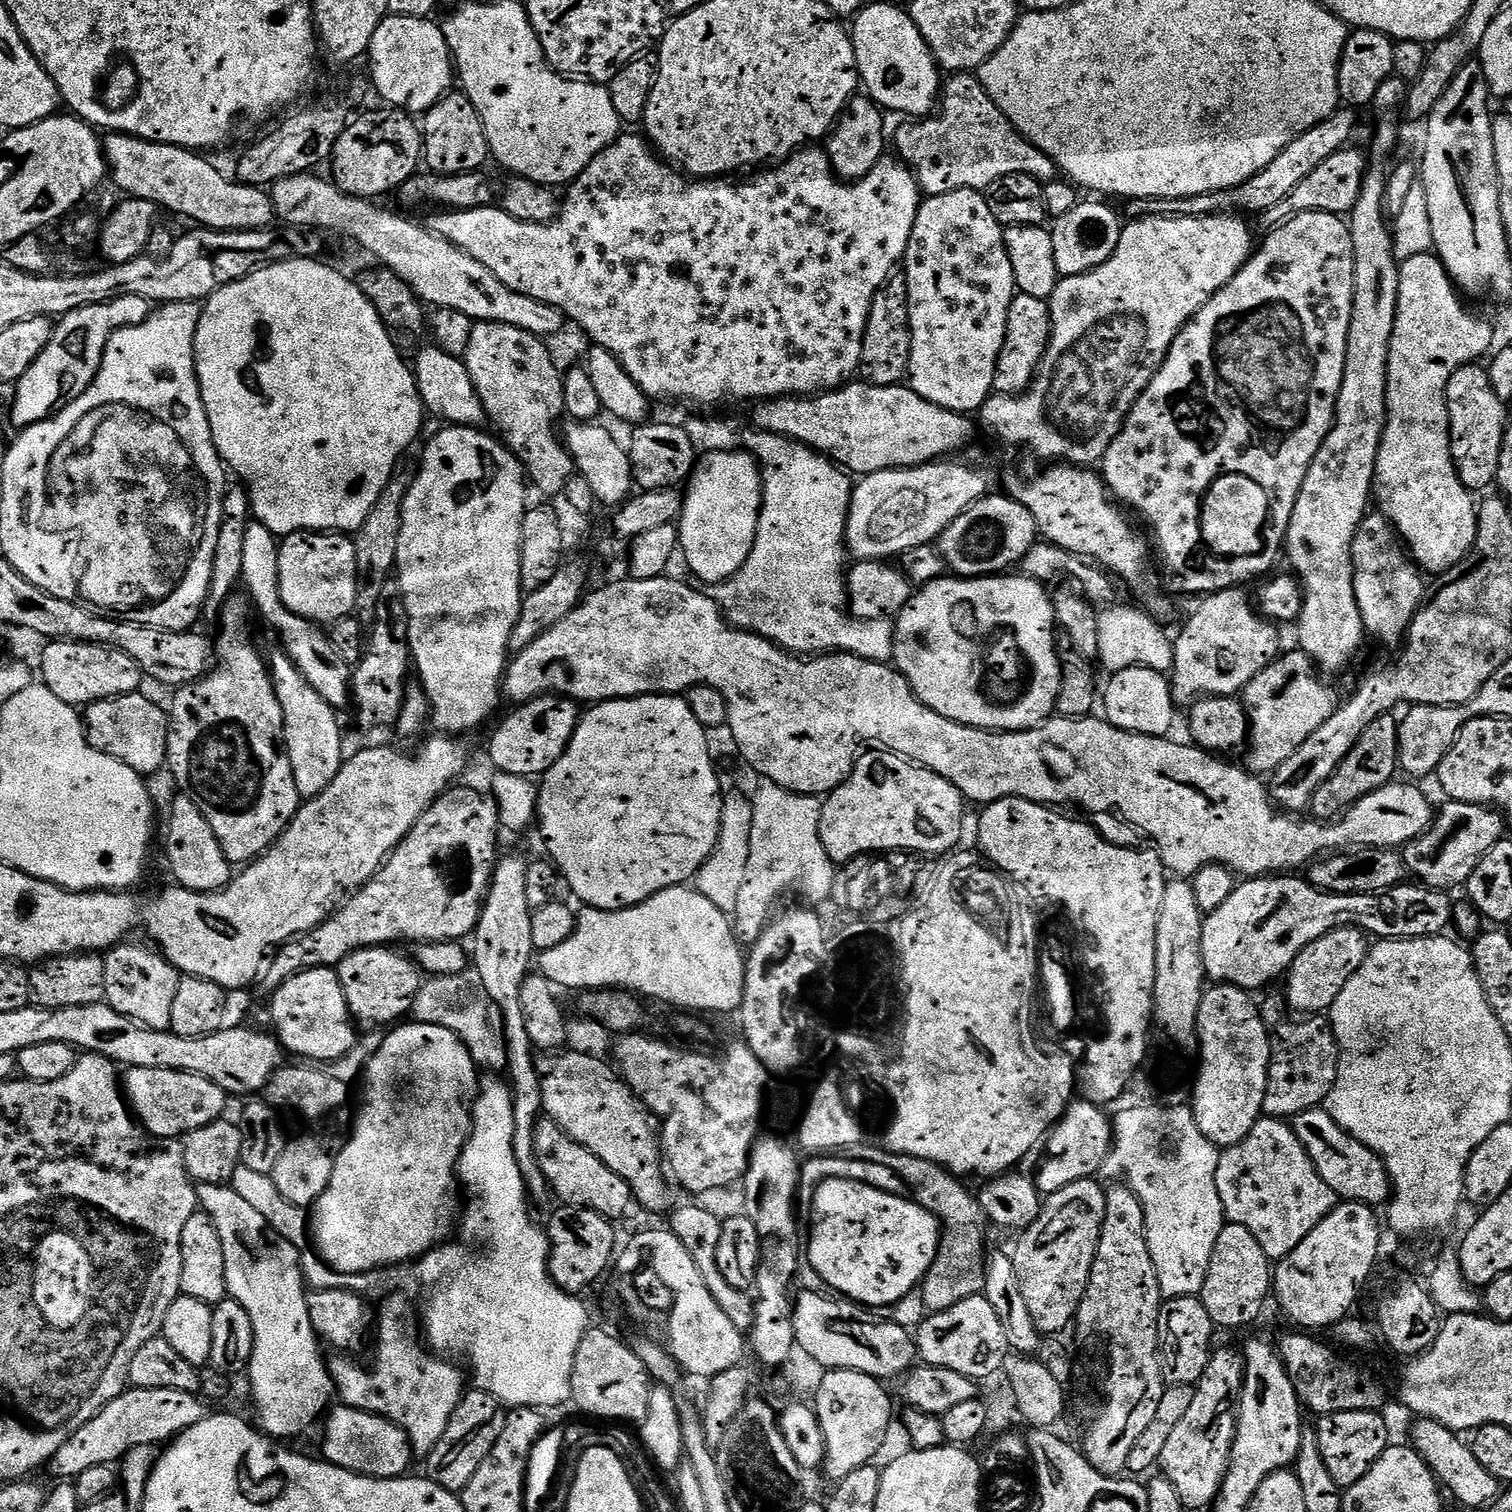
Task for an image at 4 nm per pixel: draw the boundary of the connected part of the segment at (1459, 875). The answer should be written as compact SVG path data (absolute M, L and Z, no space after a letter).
M1457 800L1444 802L1435 813L1431 826L1418 838L1403 845L1404 866L1426 888L1453 890L1467 885L1470 874L1490 854L1499 840L1505 839L1505 817L1497 809L1482 804L1467 804Z

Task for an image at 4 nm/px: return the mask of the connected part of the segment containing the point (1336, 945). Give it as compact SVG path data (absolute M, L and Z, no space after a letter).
M1335 928L1333 932L1322 934L1318 942L1310 942L1298 958L1289 966L1286 973L1288 980L1288 996L1286 1004L1289 1009L1297 1008L1300 1014L1327 1013L1342 994L1342 986L1354 978L1354 974L1362 966L1368 956L1370 940L1359 928Z

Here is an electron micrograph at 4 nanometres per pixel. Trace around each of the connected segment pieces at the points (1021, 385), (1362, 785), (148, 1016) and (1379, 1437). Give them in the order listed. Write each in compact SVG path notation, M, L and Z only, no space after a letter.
M1020 292L1012 299L1010 318L1006 322L1006 338L998 354L995 391L1002 396L1018 396L1032 387L1032 381L1040 370L1040 363L1052 338L1052 310L1049 301L1030 298Z
M1392 714L1378 717L1358 738L1358 742L1346 754L1346 758L1334 770L1334 774L1312 796L1310 812L1315 819L1329 822L1337 819L1344 809L1357 804L1366 794L1393 783L1398 772L1396 751L1398 750L1398 720Z
M121 942L115 948L109 948L104 956L104 1003L118 1010L118 1014L126 1014L126 1018L134 1018L150 1030L169 1031L172 1026L170 1013L174 1006L174 997L178 994L182 973L155 947L147 943L128 943L132 942Z
M1347 1412L1319 1417L1315 1425L1318 1446L1322 1450L1326 1470L1330 1470L1341 1490L1354 1486L1354 1482L1367 1474L1370 1466L1374 1466L1374 1462L1378 1462L1378 1458L1390 1446L1388 1424L1382 1417L1380 1412Z

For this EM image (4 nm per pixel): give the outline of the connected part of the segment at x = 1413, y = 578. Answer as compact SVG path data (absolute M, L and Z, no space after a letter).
M1379 514L1365 515L1364 521L1358 526L1358 534L1354 534L1352 543L1352 565L1354 598L1362 614L1365 633L1388 648L1399 649L1413 618L1425 603L1425 573L1412 559L1392 523Z

